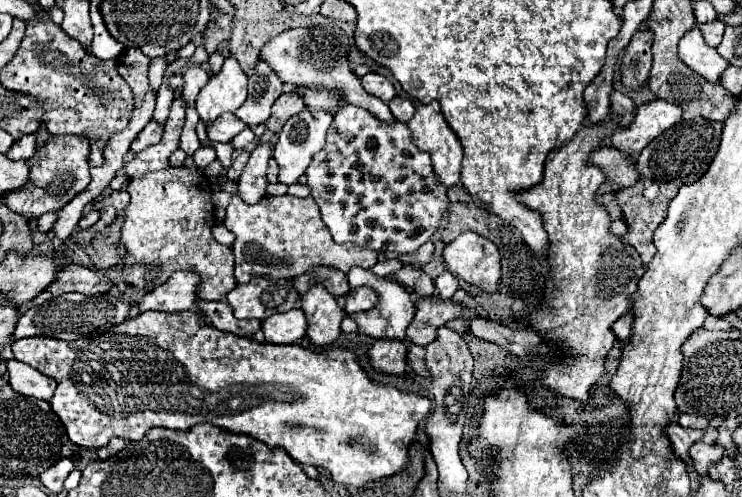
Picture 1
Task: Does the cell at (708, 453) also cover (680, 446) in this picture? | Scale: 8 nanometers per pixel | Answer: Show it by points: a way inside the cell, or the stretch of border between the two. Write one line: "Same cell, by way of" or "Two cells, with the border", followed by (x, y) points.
Two cells, with the border (695, 474), (693, 462), (689, 457), (689, 449), (692, 444), (702, 439)

